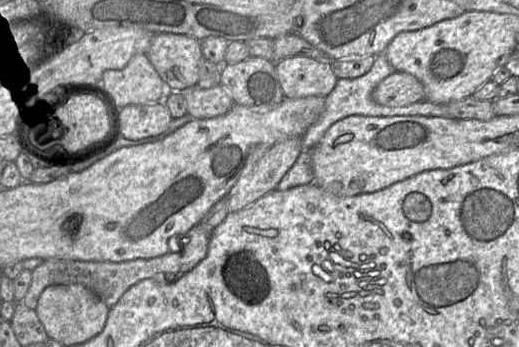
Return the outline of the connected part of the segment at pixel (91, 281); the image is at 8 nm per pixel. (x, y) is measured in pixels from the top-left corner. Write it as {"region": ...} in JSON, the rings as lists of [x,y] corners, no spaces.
{"region":[[[200,224],[187,233],[176,237],[170,243],[170,252],[152,259],[135,259],[124,262],[78,261],[48,259],[32,271],[32,280],[27,294],[21,302],[30,309],[36,309],[39,297],[45,288],[53,285],[81,284],[97,295],[109,308],[134,284],[147,279],[173,278],[196,267],[206,256],[210,241],[206,229]]]}

